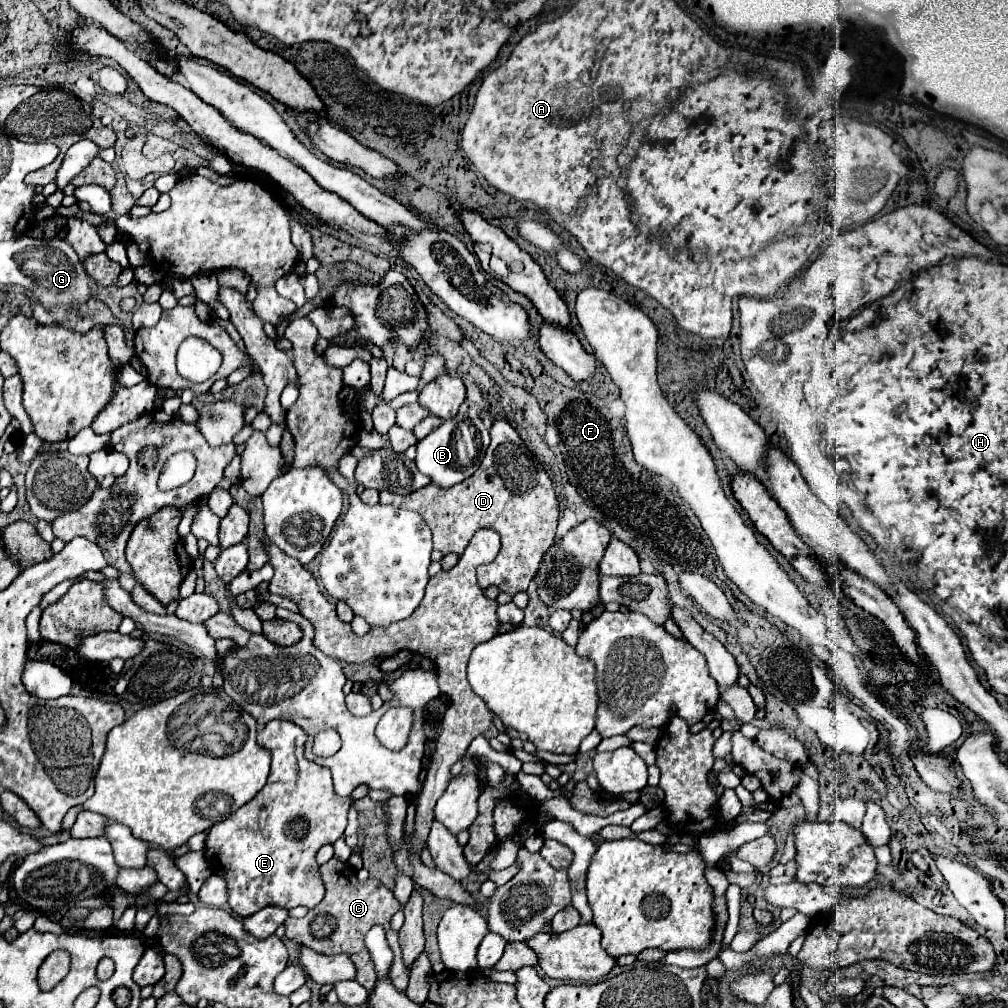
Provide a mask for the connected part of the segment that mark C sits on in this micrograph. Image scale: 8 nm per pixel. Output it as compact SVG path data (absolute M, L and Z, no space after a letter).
M331 858L329 862L325 862L321 866L321 876L323 876L323 882L325 882L325 888L327 888L325 898L319 902L319 906L311 908L301 920L287 918L285 920L285 936L289 940L293 940L295 944L307 946L307 948L311 948L319 954L349 954L353 958L355 966L357 966L357 982L361 986L365 986L367 992L373 992L373 988L377 984L377 972L375 972L371 954L369 954L363 938L365 938L365 932L371 926L379 924L379 926L385 928L387 942L389 942L389 946L393 948L393 954L395 954L389 980L395 982L395 986L401 992L405 992L409 976L407 976L405 966L403 966L399 936L397 936L397 932L393 932L389 928L391 916L401 908L401 904L397 902L393 892L389 888L385 888L377 878L369 878L365 882L359 882L355 870L347 862L341 862L337 858Z

